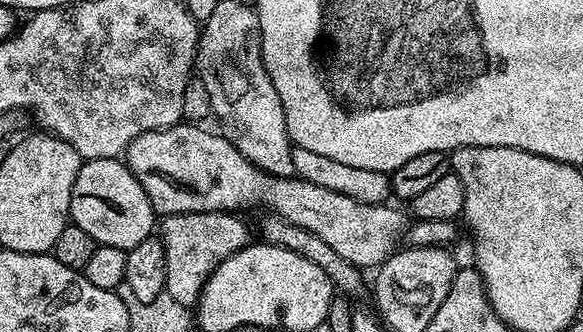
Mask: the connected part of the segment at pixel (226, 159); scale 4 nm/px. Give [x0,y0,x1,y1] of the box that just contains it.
[125,124,409,268]

